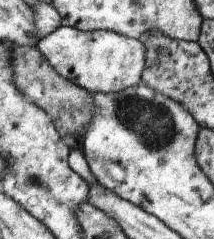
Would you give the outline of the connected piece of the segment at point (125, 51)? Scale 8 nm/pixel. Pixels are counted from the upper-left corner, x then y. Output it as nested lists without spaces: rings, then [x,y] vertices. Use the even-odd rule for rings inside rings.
[[[61,25],[39,39],[36,47],[44,52],[56,71],[90,93],[110,94],[136,86],[142,81],[146,64],[146,47],[137,38],[109,30],[83,30]]]

